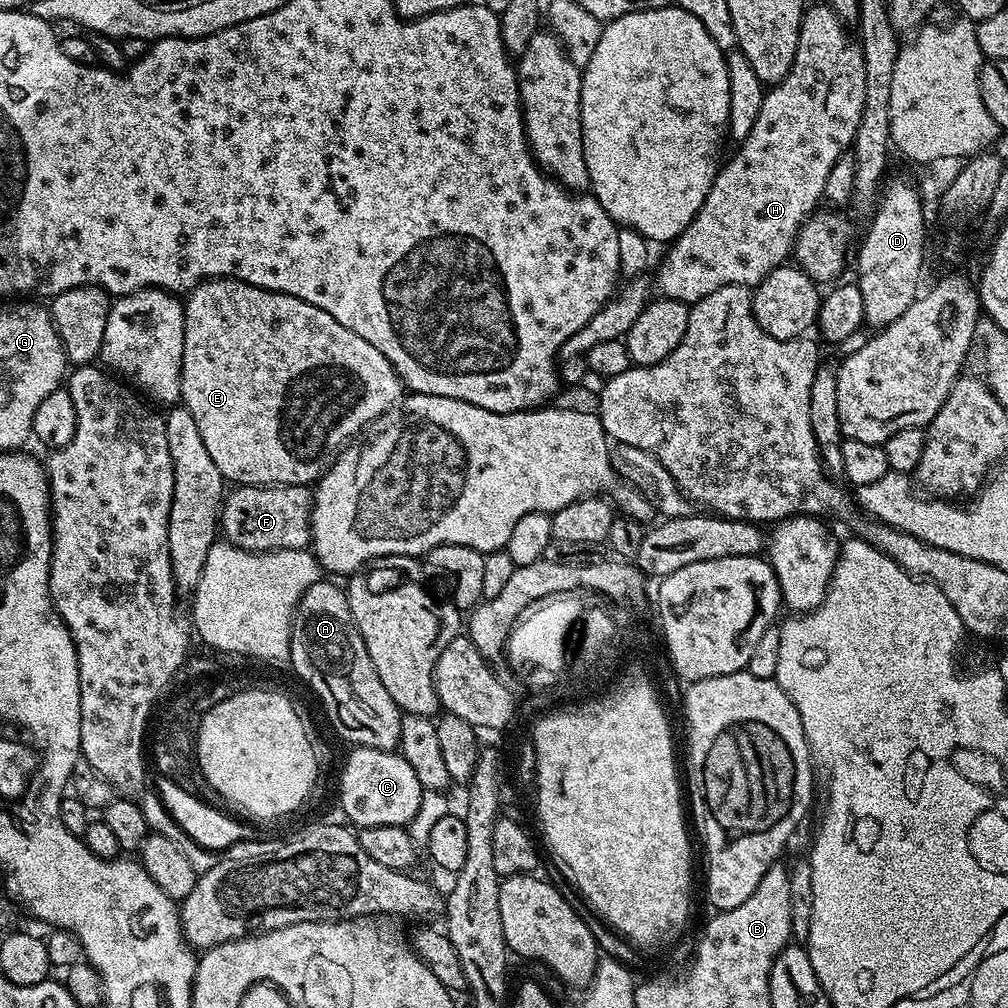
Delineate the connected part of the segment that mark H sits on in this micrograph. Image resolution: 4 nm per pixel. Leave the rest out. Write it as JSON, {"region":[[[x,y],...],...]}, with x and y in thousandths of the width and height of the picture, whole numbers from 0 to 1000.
{"region":[[[784,72],[779,73],[777,80],[773,83],[763,86],[758,92],[758,100],[752,109],[752,117],[748,121],[744,133],[731,146],[734,148],[731,149],[730,156],[723,163],[721,160],[711,170],[710,180],[707,181],[702,194],[698,197],[694,211],[687,217],[685,224],[681,224],[681,228],[676,234],[666,239],[664,246],[667,247],[664,248],[663,255],[660,256],[659,263],[655,266],[654,293],[665,298],[676,298],[677,301],[686,304],[700,292],[704,292],[721,282],[749,284],[754,279],[759,278],[769,266],[775,265],[781,259],[778,257],[781,254],[783,257],[787,253],[790,245],[790,235],[794,233],[795,226],[798,225],[803,215],[809,211],[806,209],[810,206],[810,197],[813,199],[816,195],[819,177],[823,177],[823,169],[827,169],[827,161],[831,161],[831,157],[838,154],[846,146],[846,139],[855,113],[856,105],[854,105],[853,99],[837,99],[837,103],[833,103],[833,111],[813,111],[813,107],[810,107],[810,99],[806,99],[806,111],[802,111],[802,107],[798,107],[798,99],[794,99],[794,91],[790,91],[790,79],[785,76]]]}

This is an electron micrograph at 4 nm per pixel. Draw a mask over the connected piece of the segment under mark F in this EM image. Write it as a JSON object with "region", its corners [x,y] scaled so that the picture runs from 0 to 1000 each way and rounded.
{"region":[[[244,480],[234,482],[223,491],[218,505],[217,519],[220,528],[230,535],[236,544],[245,544],[247,548],[273,548],[275,544],[305,545],[308,540],[308,521],[312,503],[312,488],[301,480],[283,480],[281,482],[255,482]]]}

